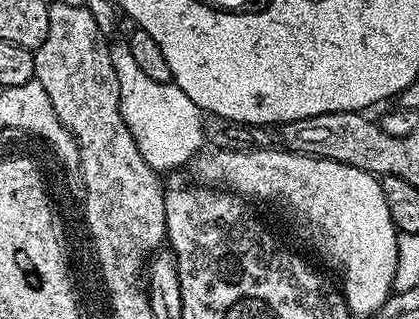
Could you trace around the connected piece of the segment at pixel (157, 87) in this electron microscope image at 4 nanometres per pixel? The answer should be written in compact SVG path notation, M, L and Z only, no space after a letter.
M127 43L113 44L111 51L114 71L118 75L122 119L126 127L130 127L130 135L134 135L138 151L142 151L142 159L157 171L176 169L188 160L189 164L205 148L205 114L196 106L194 99L174 83L154 83L150 75L145 75L134 55L130 55Z

